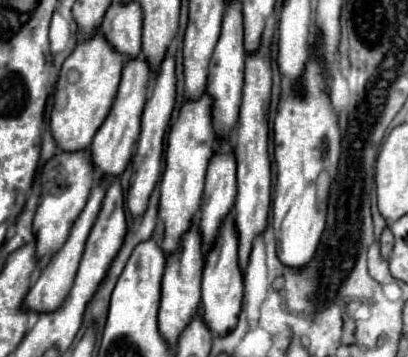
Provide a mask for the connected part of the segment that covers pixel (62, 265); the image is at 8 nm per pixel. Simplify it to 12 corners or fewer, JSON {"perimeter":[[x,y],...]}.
{"perimeter":[[98,180],[66,244],[32,284],[24,306],[52,312],[66,300],[108,180]]}

